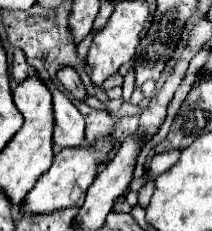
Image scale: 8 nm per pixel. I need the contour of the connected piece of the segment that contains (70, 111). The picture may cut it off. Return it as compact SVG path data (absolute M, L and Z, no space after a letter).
M42 78L42 80L52 92L52 106L54 106L54 118L56 118L54 142L60 144L62 148L86 146L82 114L50 78Z

